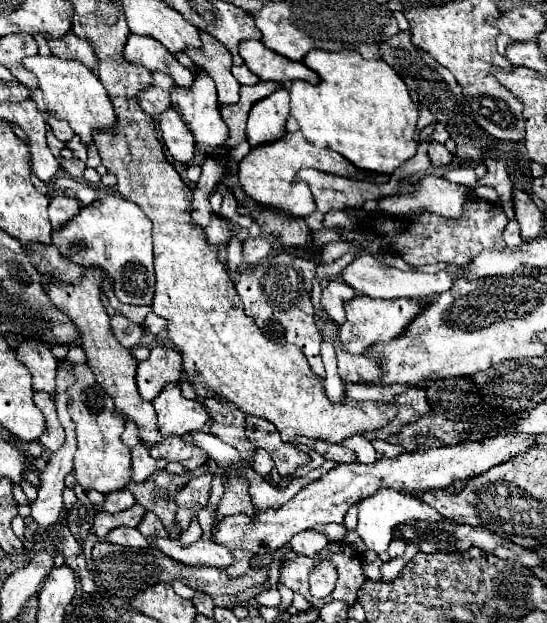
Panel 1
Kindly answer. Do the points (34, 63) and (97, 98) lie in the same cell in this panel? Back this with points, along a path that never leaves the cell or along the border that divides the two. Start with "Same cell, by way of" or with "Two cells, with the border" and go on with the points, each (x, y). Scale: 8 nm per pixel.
Same cell, by way of (46, 78)

